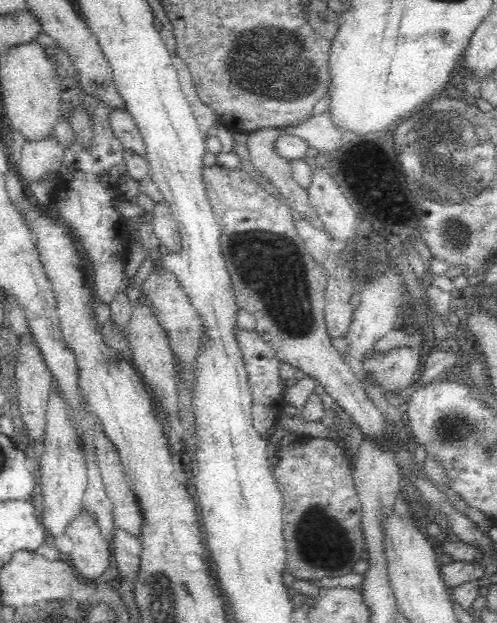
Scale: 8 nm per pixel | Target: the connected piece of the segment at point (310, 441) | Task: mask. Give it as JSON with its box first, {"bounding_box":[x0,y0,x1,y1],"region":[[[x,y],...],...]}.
{"bounding_box":[273,436,366,582],"region":[[[298,436],[279,453],[279,459],[280,462],[274,467],[273,477],[282,492],[287,571],[295,576],[296,580],[311,582],[322,577],[340,577],[352,572],[354,564],[366,558],[366,551],[361,522],[362,506],[358,491],[351,484],[344,453],[329,439]]]}

